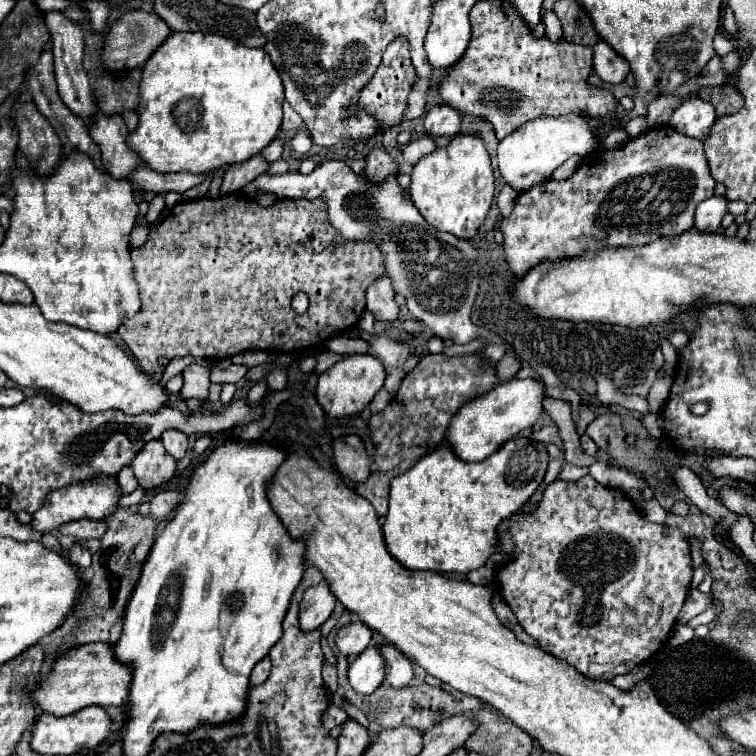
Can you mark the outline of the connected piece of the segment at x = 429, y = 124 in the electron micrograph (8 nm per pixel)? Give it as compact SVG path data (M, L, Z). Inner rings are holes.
M437 105L427 111L425 115L425 131L429 137L453 137L461 129L459 113L449 105Z

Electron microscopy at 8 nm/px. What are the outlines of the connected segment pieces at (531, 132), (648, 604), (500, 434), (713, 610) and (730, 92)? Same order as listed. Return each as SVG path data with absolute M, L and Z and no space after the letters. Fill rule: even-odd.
M567 113L559 117L541 117L529 121L527 125L507 135L499 143L497 165L505 183L511 185L511 189L515 189L517 193L521 193L533 185L539 185L541 181L551 179L551 173L569 157L573 155L587 157L591 151L595 151L595 147L597 147L597 137L585 115Z
M585 475L585 477L577 479L577 481L557 479L557 481L549 483L545 493L543 493L541 503L537 505L537 509L533 513L529 513L529 515L515 513L507 521L503 521L501 527L499 527L499 535L503 535L507 529L511 529L517 549L515 549L515 555L511 557L511 561L497 571L495 581L501 585L501 595L507 601L507 605L511 607L511 611L515 613L515 617L519 619L521 627L541 643L543 651L567 661L581 675L585 675L589 679L609 681L609 679L613 679L617 675L629 673L635 665L647 661L653 653L657 653L667 643L669 633L671 633L671 629L673 629L673 625L677 621L677 615L679 615L679 611L681 611L681 607L685 603L685 597L689 593L691 577L693 577L693 561L691 561L691 553L689 553L689 541L677 527L657 525L657 523L647 521L637 511L635 503L621 489L603 487L591 475Z
M513 379L499 383L491 391L469 401L469 405L465 405L465 409L453 417L445 433L445 441L461 461L483 461L485 457L493 455L505 441L515 437L521 429L531 427L539 419L543 399L543 385L535 379Z
M711 603L711 605L709 605L709 609L707 609L707 611L703 611L701 615L697 615L697 617L693 617L693 619L689 621L689 625L691 625L691 627L703 625L703 623L707 623L707 625L709 625L715 617L717 617L717 605L715 605L715 603Z
M733 85L705 87L705 89L701 89L699 97L715 107L717 117L723 117L723 115L729 115L729 113L737 113L737 109L741 109L741 105L743 105L743 99L741 99L739 91Z

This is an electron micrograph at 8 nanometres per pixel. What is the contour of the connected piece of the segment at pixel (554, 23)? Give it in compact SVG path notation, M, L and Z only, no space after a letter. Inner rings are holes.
M545 13L545 15L543 15L543 23L545 23L545 37L547 37L551 43L557 43L557 41L563 39L561 23L559 23L559 19L557 19L553 13Z

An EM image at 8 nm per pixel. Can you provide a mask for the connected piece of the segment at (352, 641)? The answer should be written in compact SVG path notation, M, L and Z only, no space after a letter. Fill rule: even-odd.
M353 621L353 623L343 625L337 631L335 643L341 653L345 653L347 657L355 657L369 647L371 635L373 635L373 631L369 627L365 627L363 621Z

